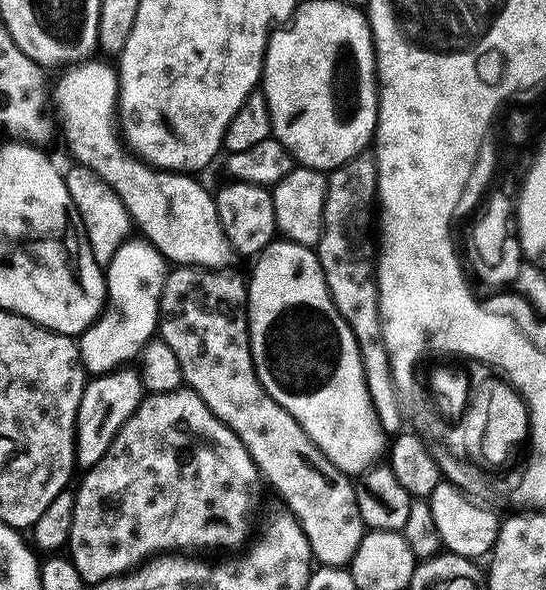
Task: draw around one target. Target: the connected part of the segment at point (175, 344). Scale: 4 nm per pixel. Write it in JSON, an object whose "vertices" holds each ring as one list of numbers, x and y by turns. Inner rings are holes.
{"vertices":[[178,265,165,275,161,293,161,316,159,319,160,341,175,352,175,360,181,365,184,385,194,390,211,408,211,412,245,445,257,466,258,475,273,485,273,490,289,505,292,517,307,536,309,553,318,558,321,566,348,567,367,532,359,516,357,487,354,479,345,474,303,432,303,428,263,388,253,363,253,349,249,347,249,315,247,313,247,282,244,277,232,274,229,268]]}

